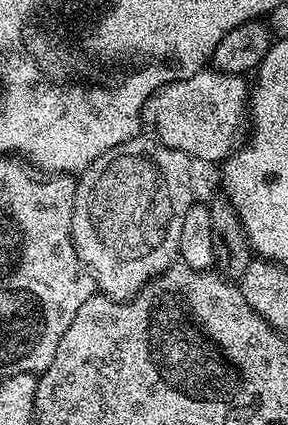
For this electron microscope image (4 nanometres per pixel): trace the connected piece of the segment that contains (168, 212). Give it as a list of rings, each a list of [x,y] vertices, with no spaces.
[[[138,136],[103,152],[86,170],[80,171],[75,188],[75,204],[71,212],[71,236],[75,244],[75,252],[79,256],[82,267],[87,268],[88,273],[97,281],[97,289],[108,298],[114,298],[120,302],[127,302],[147,285],[152,278],[157,278],[167,268],[171,268],[174,262],[178,261],[179,255],[179,231],[183,229],[183,216],[187,216],[187,208],[195,201],[193,195],[193,178],[189,175],[191,160],[183,152],[167,148],[163,143],[158,142],[156,137]]]

